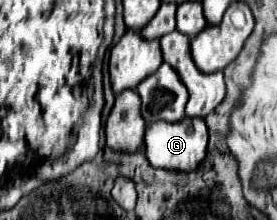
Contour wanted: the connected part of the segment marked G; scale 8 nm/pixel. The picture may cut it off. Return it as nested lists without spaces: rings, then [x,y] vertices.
[[[183,119],[175,125],[169,125],[165,121],[157,121],[145,129],[145,155],[149,165],[157,169],[167,171],[183,171],[189,173],[199,167],[199,163],[205,159],[207,151],[207,125],[203,119]]]

